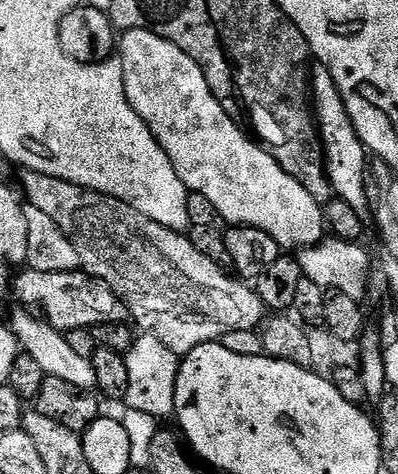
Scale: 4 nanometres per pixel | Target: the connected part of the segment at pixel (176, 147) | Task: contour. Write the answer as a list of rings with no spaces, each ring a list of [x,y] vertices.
[[[128,30],[120,36],[120,59],[124,70],[124,90],[128,94],[132,110],[136,110],[140,118],[144,118],[187,189],[208,198],[208,202],[216,206],[227,225],[264,230],[286,250],[301,250],[323,239],[323,205],[314,200],[308,190],[304,190],[300,181],[288,175],[263,150],[262,145],[254,143],[246,135],[212,94],[202,68],[192,58],[188,58],[188,54],[180,50],[180,46],[148,30]]]

